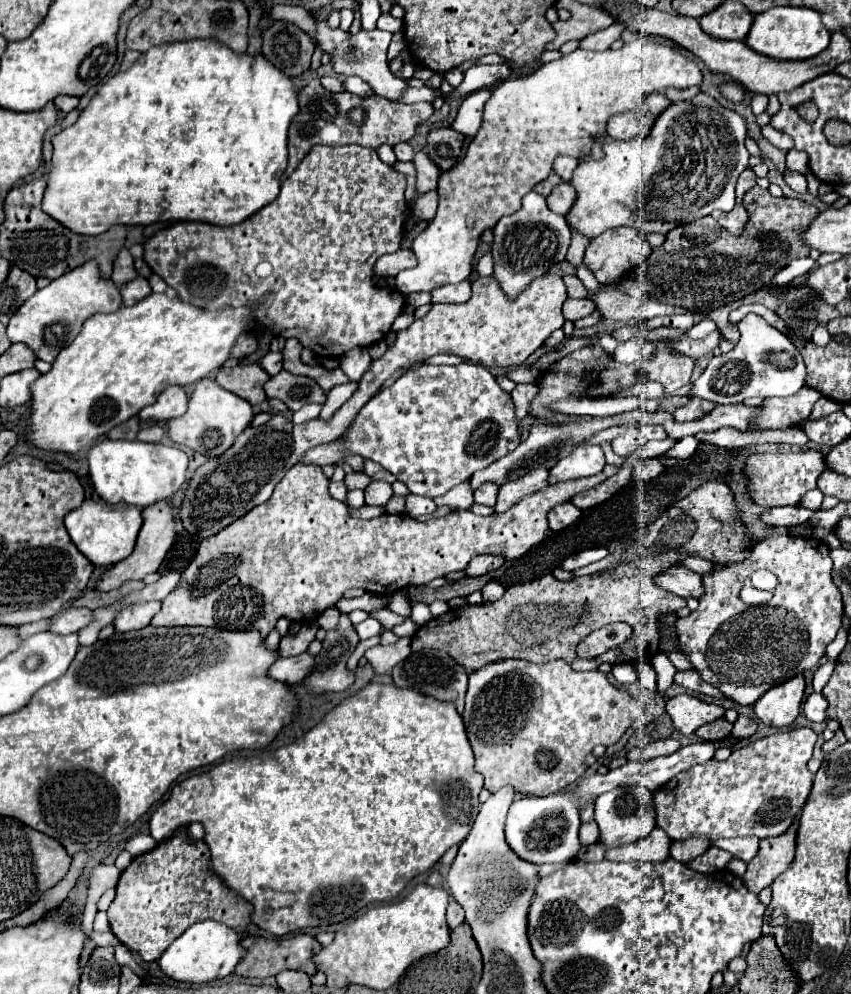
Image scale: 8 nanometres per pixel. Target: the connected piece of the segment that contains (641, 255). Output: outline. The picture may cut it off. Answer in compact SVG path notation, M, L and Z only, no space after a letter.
M614 228L596 236L584 254L584 264L594 272L600 284L616 282L626 270L642 264L650 246L638 228Z

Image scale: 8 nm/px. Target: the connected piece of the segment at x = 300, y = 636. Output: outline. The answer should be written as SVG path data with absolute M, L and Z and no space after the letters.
M312 622L312 624L302 624L302 628L300 628L300 632L298 632L296 636L286 636L286 638L282 638L282 642L280 642L280 656L302 654L302 652L308 648L308 644L314 640L318 628L320 628L320 626L318 626L316 622Z

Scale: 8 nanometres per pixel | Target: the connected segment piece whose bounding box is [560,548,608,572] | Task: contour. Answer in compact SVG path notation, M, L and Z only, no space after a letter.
M590 548L590 550L578 552L578 554L570 556L570 558L566 558L560 566L562 566L564 570L568 570L568 572L574 572L574 570L578 570L578 568L582 568L582 566L588 566L588 564L592 564L592 562L602 560L606 554L608 554L606 548Z

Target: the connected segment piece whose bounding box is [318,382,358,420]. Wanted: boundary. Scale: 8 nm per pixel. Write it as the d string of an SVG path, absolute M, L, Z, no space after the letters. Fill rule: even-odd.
M348 382L348 384L340 384L340 386L332 388L332 390L328 392L328 400L326 400L326 404L322 406L322 412L320 412L318 418L330 420L330 418L334 416L334 412L354 394L356 388L358 388L356 382Z

